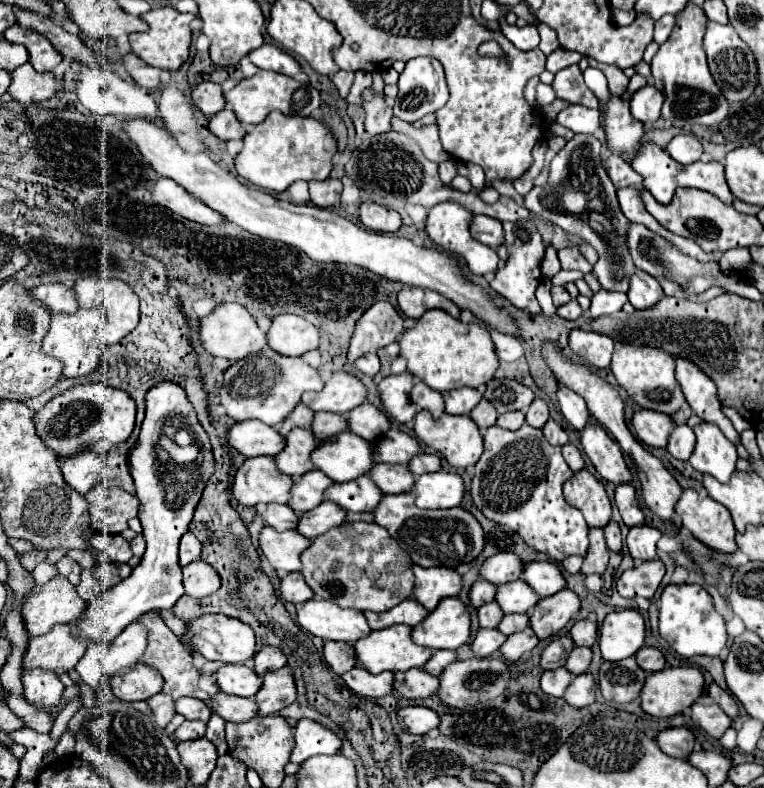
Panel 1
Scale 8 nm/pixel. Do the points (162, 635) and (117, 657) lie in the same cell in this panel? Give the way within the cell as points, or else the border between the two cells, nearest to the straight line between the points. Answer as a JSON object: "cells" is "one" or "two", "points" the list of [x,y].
{"cells":"two","points":[[139,621],[142,624],[145,624],[145,627],[149,630],[148,647],[145,649],[144,655],[140,658],[140,661]]}

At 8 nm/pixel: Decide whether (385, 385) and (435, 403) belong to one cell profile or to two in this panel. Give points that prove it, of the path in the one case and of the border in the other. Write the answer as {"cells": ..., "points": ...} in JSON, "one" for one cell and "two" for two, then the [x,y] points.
{"cells":"two","points":[[415,379],[415,384],[410,398],[412,399],[412,402],[416,404],[416,406],[419,408],[419,410]]}

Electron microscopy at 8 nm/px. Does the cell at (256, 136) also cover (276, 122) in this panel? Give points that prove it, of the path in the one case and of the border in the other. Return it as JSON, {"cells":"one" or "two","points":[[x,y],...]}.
{"cells":"one","points":[[268,134]]}

